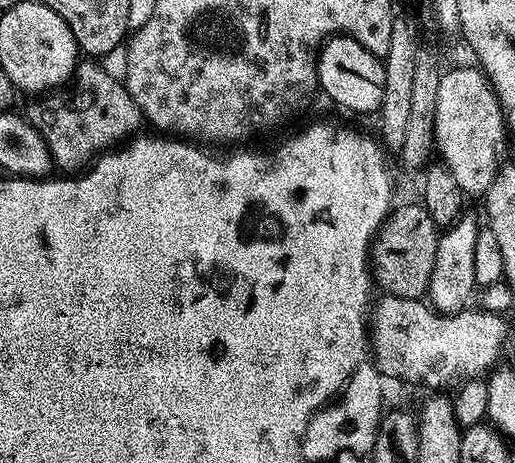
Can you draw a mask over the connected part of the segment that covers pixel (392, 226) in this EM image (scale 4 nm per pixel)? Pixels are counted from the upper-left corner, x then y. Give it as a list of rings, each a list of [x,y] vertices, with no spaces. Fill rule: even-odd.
[[[420,201],[409,203],[392,212],[379,233],[371,251],[371,263],[375,268],[375,279],[386,288],[388,294],[404,299],[426,298],[431,271],[435,269],[435,255],[441,240],[437,222]]]

